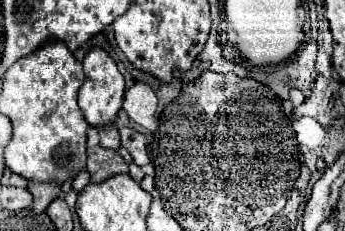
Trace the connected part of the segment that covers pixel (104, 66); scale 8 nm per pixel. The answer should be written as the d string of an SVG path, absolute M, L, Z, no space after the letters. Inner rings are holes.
M93 47L85 59L83 59L83 71L85 71L85 81L79 89L79 107L91 127L103 127L115 121L121 103L123 103L123 91L125 91L125 81L123 75L119 73L115 61L101 49Z

